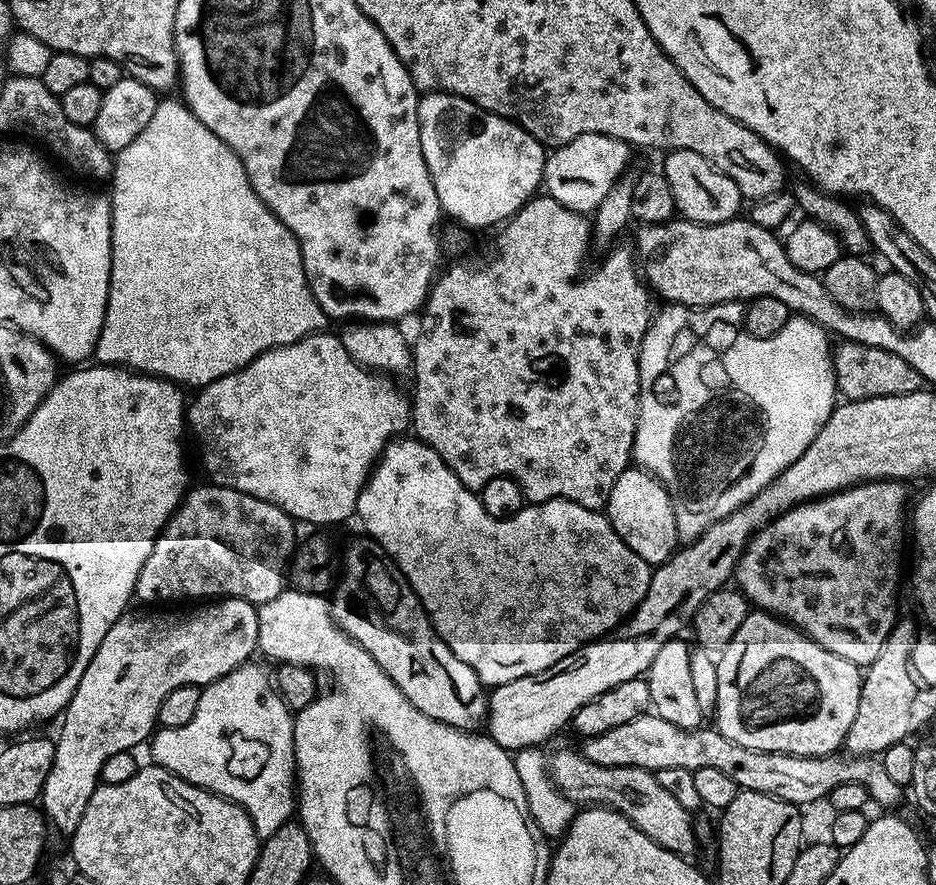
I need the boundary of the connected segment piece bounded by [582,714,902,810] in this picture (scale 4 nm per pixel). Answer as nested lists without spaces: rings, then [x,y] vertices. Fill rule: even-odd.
[[[645,714],[638,718],[630,718],[630,722],[622,722],[622,726],[614,726],[606,730],[606,734],[587,737],[583,741],[582,753],[590,762],[598,762],[598,766],[638,766],[656,773],[658,770],[706,770],[711,768],[726,774],[736,783],[737,789],[758,794],[770,794],[782,802],[790,802],[797,806],[812,804],[815,800],[823,801],[842,782],[858,782],[868,791],[868,799],[874,805],[881,804],[881,809],[892,810],[900,800],[902,786],[892,781],[876,756],[854,756],[851,754],[833,754],[831,756],[787,756],[781,752],[759,752],[746,746],[738,746],[738,742],[730,742],[714,726],[699,728],[679,728],[674,722],[666,722],[666,718],[658,718],[654,714]]]

